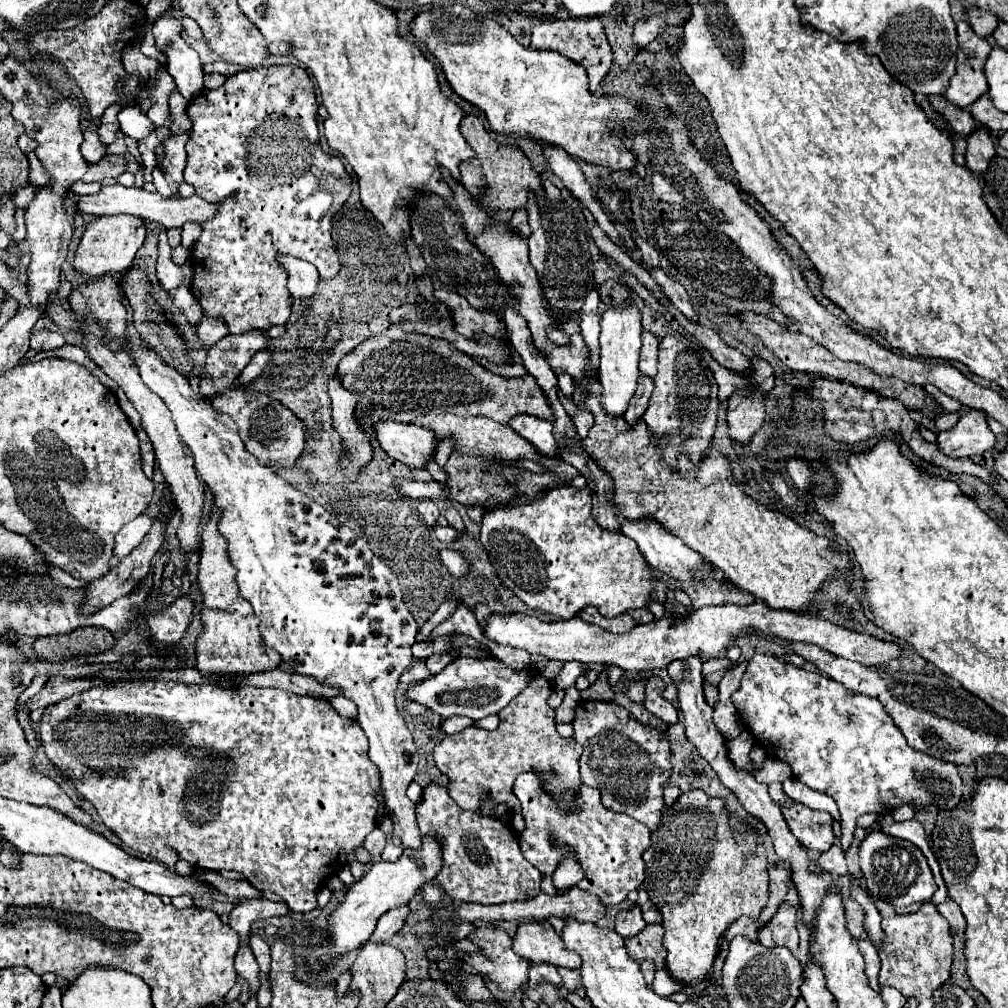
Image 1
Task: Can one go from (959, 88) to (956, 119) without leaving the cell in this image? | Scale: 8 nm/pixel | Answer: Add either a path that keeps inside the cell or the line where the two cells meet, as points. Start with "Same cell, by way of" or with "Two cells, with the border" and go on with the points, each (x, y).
Two cells, with the border (943, 95), (943, 97), (948, 102), (955, 104), (955, 107), (958, 107), (959, 109), (967, 109)

